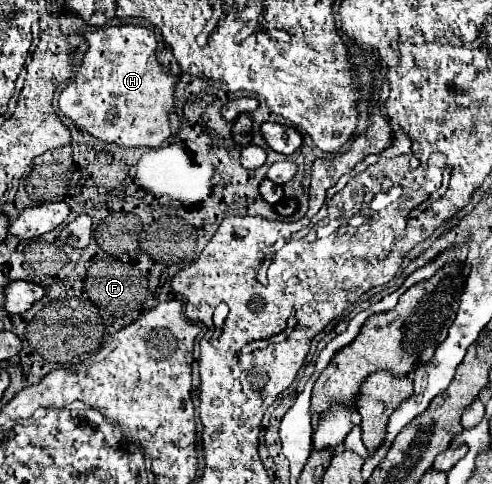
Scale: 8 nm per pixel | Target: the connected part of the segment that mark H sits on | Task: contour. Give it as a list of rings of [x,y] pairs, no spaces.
[[[120,24],[110,28],[98,28],[98,30],[82,30],[80,32],[86,38],[86,56],[82,58],[82,64],[78,66],[74,80],[62,90],[58,106],[76,126],[86,130],[90,136],[116,144],[120,148],[136,148],[136,146],[162,146],[164,140],[170,136],[170,120],[168,114],[174,106],[174,88],[176,88],[176,76],[162,68],[162,64],[156,58],[158,40],[152,28],[136,26],[136,24]]]

